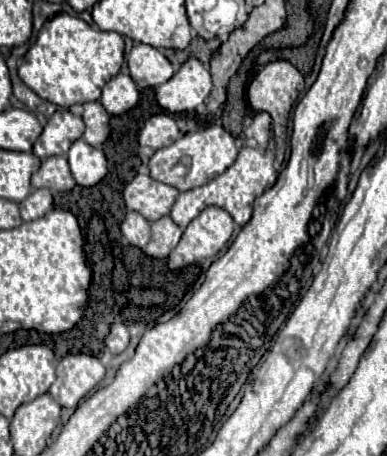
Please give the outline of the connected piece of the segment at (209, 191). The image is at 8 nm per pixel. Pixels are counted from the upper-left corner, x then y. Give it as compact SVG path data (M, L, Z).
M258 113L252 121L252 125L246 129L246 141L252 139L252 147L244 145L238 153L238 159L234 161L232 167L228 167L222 175L218 175L216 179L212 179L210 183L198 187L198 189L190 189L180 193L180 197L176 199L170 217L174 219L174 223L178 227L186 227L194 217L200 215L200 211L204 211L206 207L220 207L224 211L228 211L234 221L238 225L246 225L252 217L252 205L254 199L260 197L266 189L270 189L276 183L276 171L274 171L274 137L272 137L272 127L270 127L270 115L268 113Z

